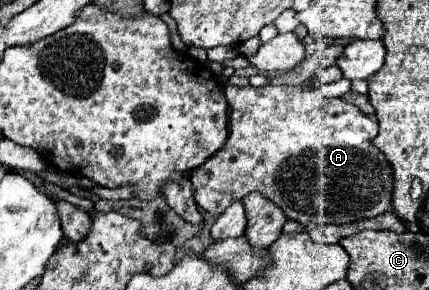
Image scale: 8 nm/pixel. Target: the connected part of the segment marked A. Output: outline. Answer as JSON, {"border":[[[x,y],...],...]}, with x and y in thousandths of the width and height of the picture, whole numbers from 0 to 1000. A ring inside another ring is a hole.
{"border":[[[527,293],[522,314],[536,362],[536,466],[508,528],[448,590],[443,624],[457,652],[457,700],[476,728],[513,741],[541,693],[573,679],[583,659],[606,659],[615,679],[657,714],[671,755],[704,769],[713,790],[755,769],[802,776],[909,728],[918,583],[909,576],[900,534],[876,521],[867,493],[881,459],[881,417],[844,397],[834,369],[802,348],[797,334],[755,334],[746,300],[751,293],[727,303],[753,334],[737,348],[732,314],[709,300],[620,293],[597,307],[578,293],[559,307]]]}

